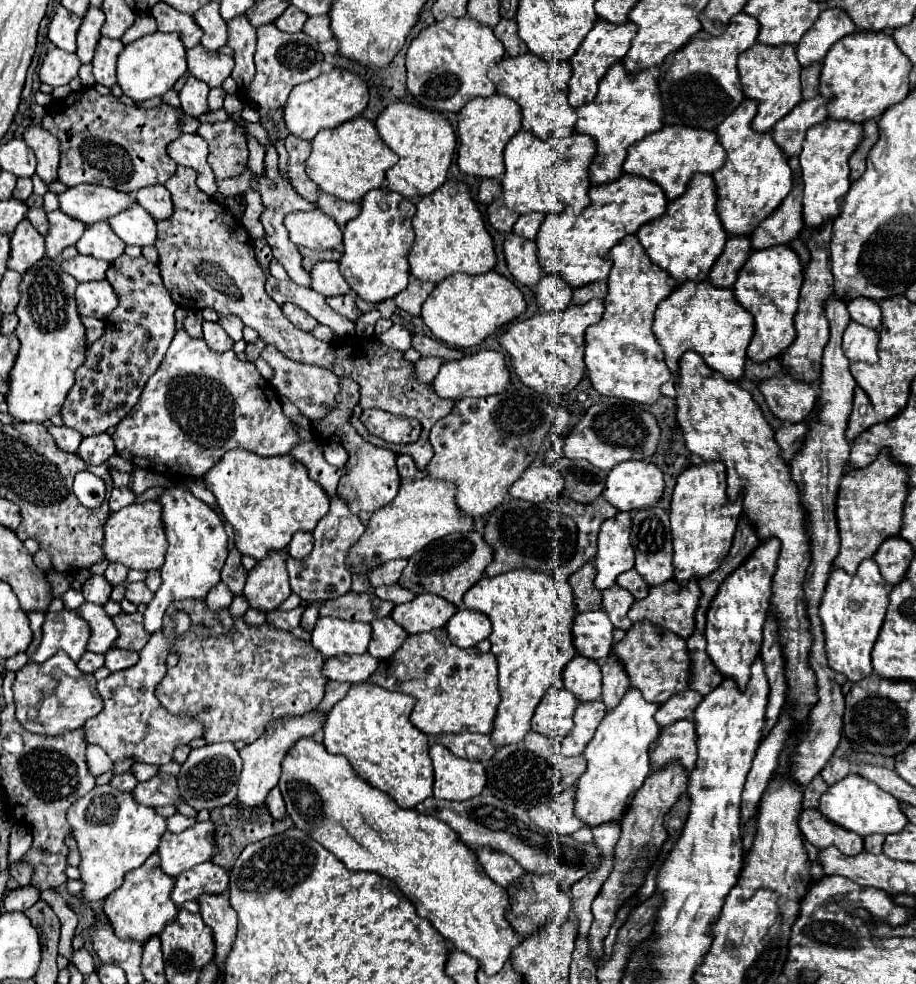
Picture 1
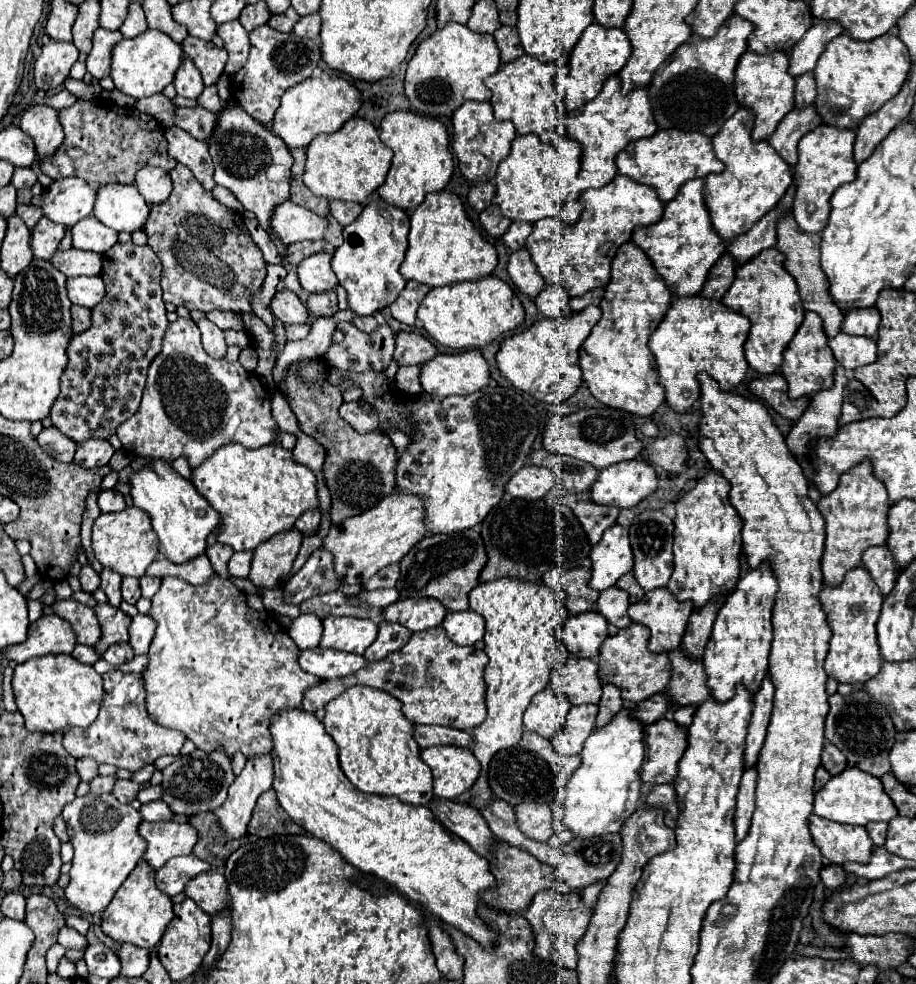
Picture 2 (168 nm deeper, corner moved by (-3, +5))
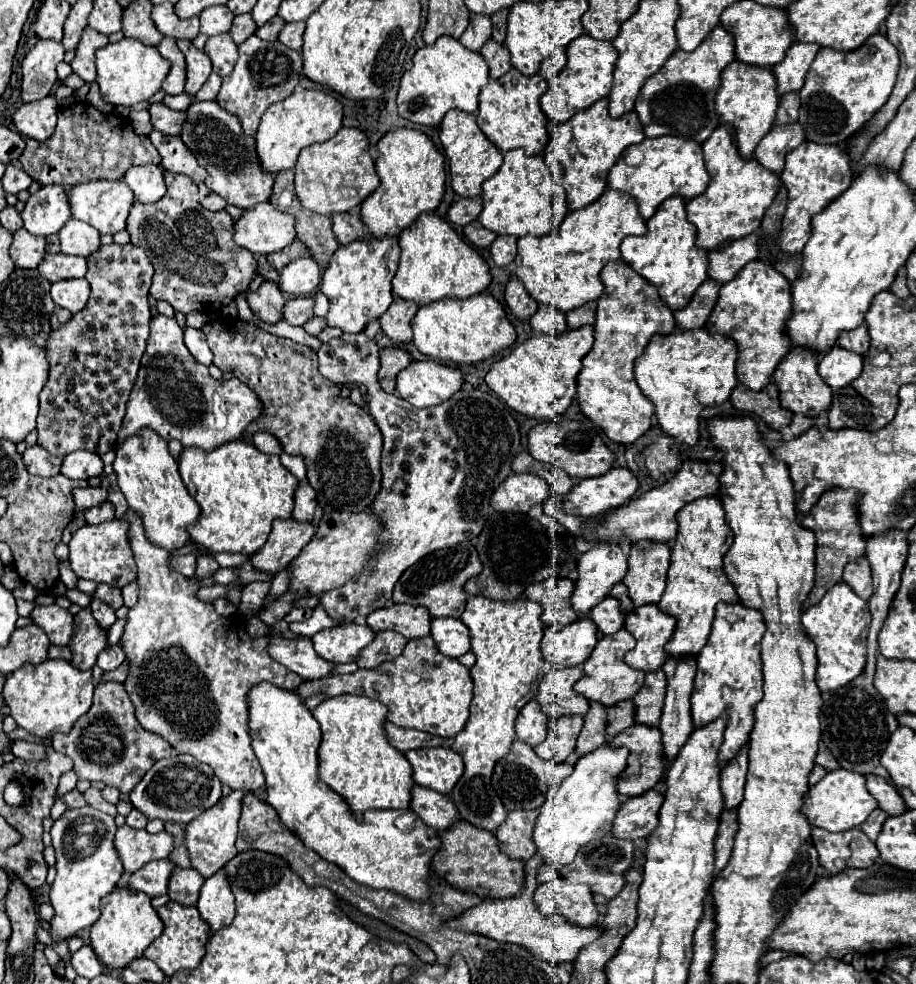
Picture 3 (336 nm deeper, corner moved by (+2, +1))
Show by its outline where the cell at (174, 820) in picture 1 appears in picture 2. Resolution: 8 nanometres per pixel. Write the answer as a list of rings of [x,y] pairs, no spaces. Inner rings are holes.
[[[155,800],[155,802],[149,802],[149,804],[143,804],[139,808],[141,812],[141,818],[147,820],[147,822],[155,822],[155,820],[171,820],[173,818],[173,812],[169,810],[169,806],[161,800]]]

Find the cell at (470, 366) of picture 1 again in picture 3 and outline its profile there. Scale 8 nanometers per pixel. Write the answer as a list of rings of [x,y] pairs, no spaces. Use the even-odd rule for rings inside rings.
[[[422,360],[422,362],[412,362],[408,370],[402,370],[396,378],[396,392],[408,400],[412,406],[416,408],[426,408],[426,406],[434,406],[440,404],[448,398],[452,398],[456,392],[462,390],[464,384],[464,374],[460,368],[456,366],[446,366],[434,360]]]

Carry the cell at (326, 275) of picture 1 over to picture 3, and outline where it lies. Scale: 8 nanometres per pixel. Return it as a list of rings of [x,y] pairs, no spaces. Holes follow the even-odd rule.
[[[312,258],[294,260],[280,272],[280,288],[286,294],[294,296],[306,296],[318,290],[320,282],[322,282],[322,268]]]

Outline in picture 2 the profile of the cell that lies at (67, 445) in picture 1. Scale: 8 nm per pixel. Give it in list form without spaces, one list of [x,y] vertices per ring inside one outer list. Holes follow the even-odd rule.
[[[53,426],[43,430],[39,436],[37,436],[37,442],[39,446],[43,446],[43,450],[47,450],[47,454],[51,454],[57,462],[73,462],[73,454],[75,454],[75,448],[77,444],[63,436],[59,430],[55,430]]]

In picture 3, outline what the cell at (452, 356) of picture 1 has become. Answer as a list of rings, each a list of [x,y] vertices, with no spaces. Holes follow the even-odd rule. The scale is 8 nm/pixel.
[[[390,346],[380,352],[380,362],[382,362],[382,368],[378,372],[378,382],[382,390],[390,394],[396,388],[398,372],[402,372],[406,366],[412,364],[412,356],[400,346]]]

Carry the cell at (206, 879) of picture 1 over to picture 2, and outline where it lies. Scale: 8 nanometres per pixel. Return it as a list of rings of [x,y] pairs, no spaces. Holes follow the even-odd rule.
[[[193,854],[187,856],[179,856],[179,858],[171,858],[171,862],[167,862],[165,866],[161,866],[155,874],[155,882],[157,888],[169,896],[175,896],[179,892],[183,892],[185,884],[201,874],[211,870],[211,866],[199,858],[195,858]]]

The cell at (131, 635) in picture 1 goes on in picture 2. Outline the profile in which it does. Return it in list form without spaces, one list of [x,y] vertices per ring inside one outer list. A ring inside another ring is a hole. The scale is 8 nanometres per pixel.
[[[97,604],[95,614],[101,624],[101,638],[95,644],[95,652],[99,656],[107,650],[107,646],[129,640],[127,628],[129,628],[131,618],[127,614],[123,614],[119,608],[113,608],[111,604]]]

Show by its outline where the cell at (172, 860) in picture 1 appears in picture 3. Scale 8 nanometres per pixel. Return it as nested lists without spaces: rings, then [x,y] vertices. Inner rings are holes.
[[[124,824],[118,828],[114,844],[124,862],[124,872],[130,876],[152,860],[168,858],[174,850],[174,836],[166,830],[150,834],[146,830],[136,830]]]

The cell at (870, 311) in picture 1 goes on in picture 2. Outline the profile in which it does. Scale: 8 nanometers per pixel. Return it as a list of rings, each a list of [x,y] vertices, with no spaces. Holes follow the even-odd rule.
[[[875,308],[867,310],[849,310],[845,314],[841,332],[851,334],[851,336],[867,336],[867,338],[877,338],[877,328],[879,328],[881,316]]]

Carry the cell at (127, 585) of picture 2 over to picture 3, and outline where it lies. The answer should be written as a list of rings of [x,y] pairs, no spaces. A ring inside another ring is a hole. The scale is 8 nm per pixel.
[[[98,584],[94,596],[98,596],[98,598],[104,600],[104,602],[108,602],[108,606],[112,606],[114,610],[118,610],[118,608],[124,604],[124,600],[122,600],[122,590],[116,588],[116,586],[110,586],[110,584]]]

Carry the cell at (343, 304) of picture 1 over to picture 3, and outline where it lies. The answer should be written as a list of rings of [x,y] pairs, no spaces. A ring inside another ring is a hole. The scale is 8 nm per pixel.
[[[314,296],[290,298],[284,306],[284,320],[292,326],[304,326],[314,318]]]

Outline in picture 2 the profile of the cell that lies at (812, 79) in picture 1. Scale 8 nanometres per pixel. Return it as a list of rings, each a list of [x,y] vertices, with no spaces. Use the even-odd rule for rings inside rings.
[[[811,72],[799,76],[795,80],[795,108],[805,108],[805,106],[811,106],[813,100],[817,96],[817,90],[815,90],[815,78]]]

